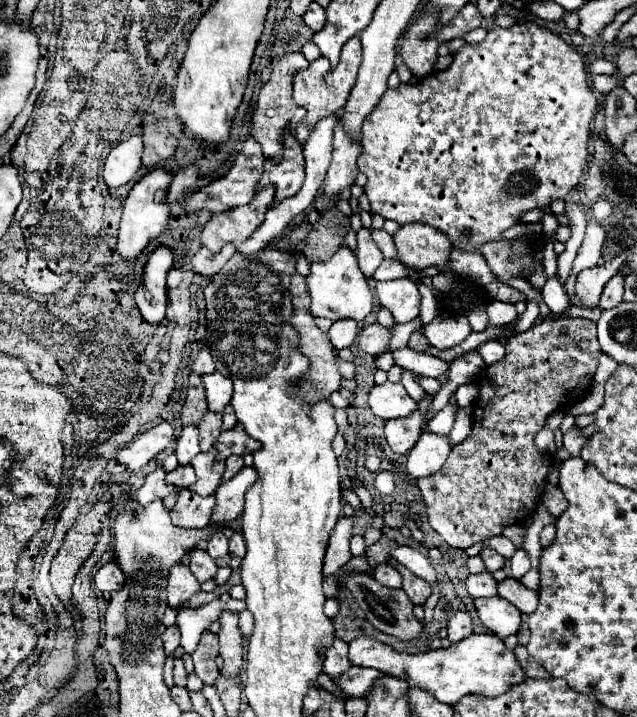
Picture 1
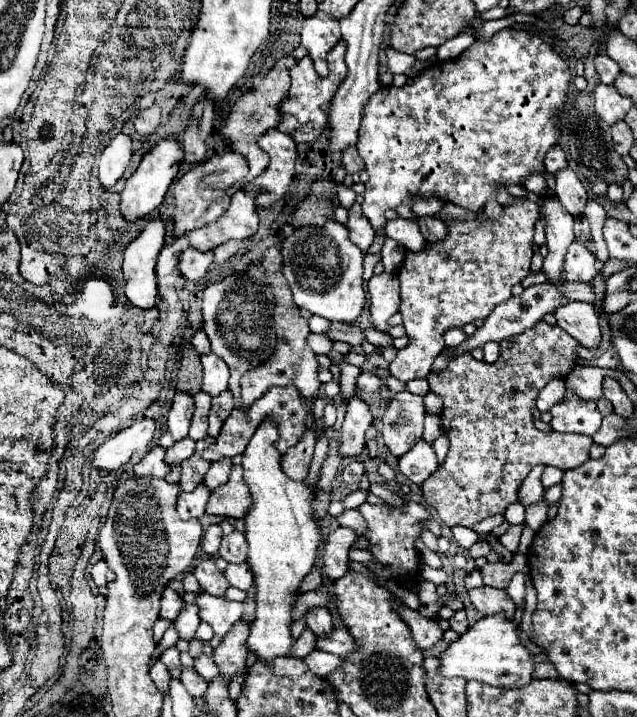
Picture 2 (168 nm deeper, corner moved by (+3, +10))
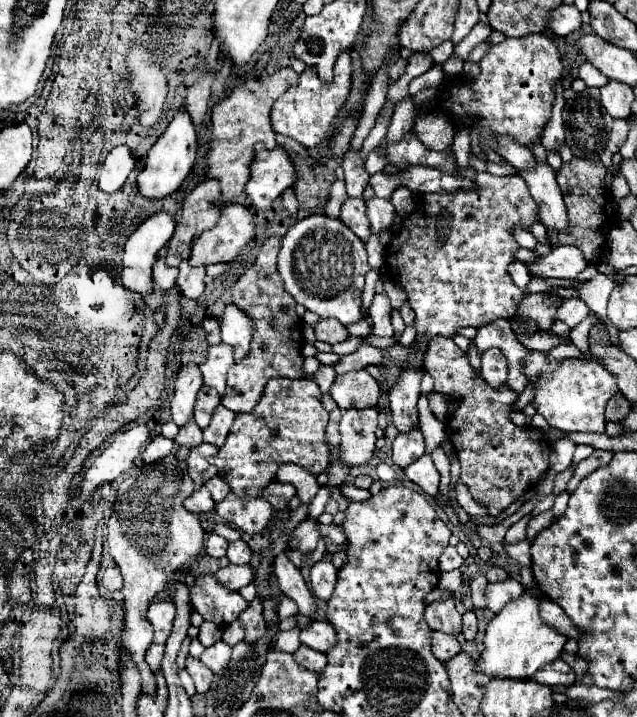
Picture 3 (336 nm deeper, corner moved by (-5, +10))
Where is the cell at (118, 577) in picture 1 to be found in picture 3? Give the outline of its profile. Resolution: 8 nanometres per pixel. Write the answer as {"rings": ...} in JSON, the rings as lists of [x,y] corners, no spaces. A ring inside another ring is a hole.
{"rings":[[[117,566],[105,568],[105,570],[103,570],[103,576],[101,576],[101,582],[103,582],[103,586],[105,586],[109,592],[115,592],[115,590],[121,590],[121,588],[123,588],[123,578],[121,578]]]}

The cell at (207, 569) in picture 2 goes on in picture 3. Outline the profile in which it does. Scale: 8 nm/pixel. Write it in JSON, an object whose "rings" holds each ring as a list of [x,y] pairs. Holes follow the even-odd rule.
{"rings":[[[229,564],[225,568],[219,568],[215,574],[217,582],[229,590],[239,590],[247,584],[253,582],[253,572],[249,566],[237,566],[237,564]]]}

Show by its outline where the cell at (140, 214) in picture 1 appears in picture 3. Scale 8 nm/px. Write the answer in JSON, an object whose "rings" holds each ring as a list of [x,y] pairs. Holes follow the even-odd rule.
{"rings":[[[181,108],[175,114],[175,118],[171,120],[171,124],[167,126],[167,130],[161,134],[161,138],[153,144],[153,148],[147,154],[145,168],[141,170],[141,174],[137,178],[141,196],[149,198],[149,200],[161,200],[161,198],[167,198],[169,194],[173,194],[181,186],[181,182],[187,178],[187,174],[191,172],[191,168],[195,164],[195,152],[197,152],[197,136],[195,136],[187,110]]]}

